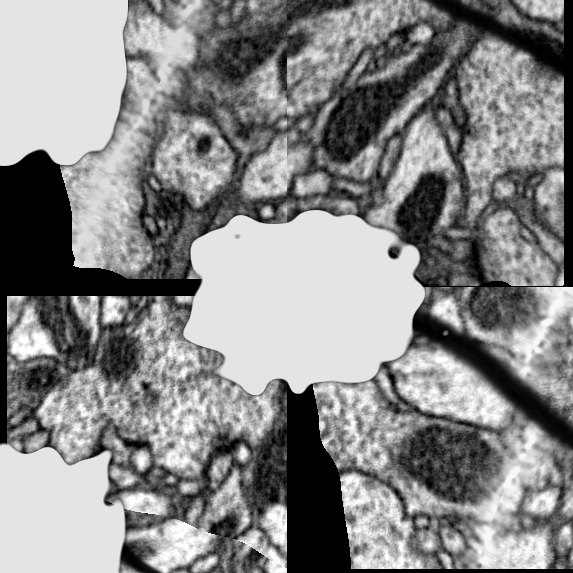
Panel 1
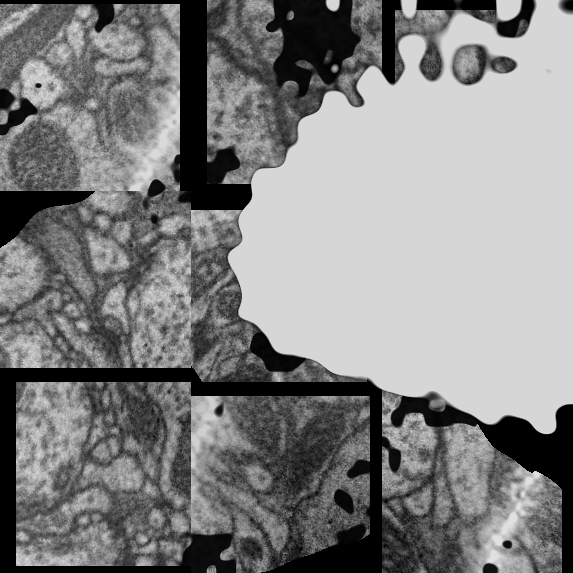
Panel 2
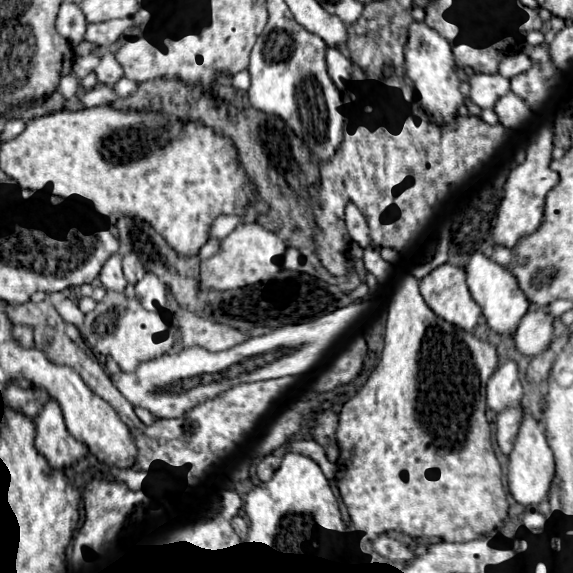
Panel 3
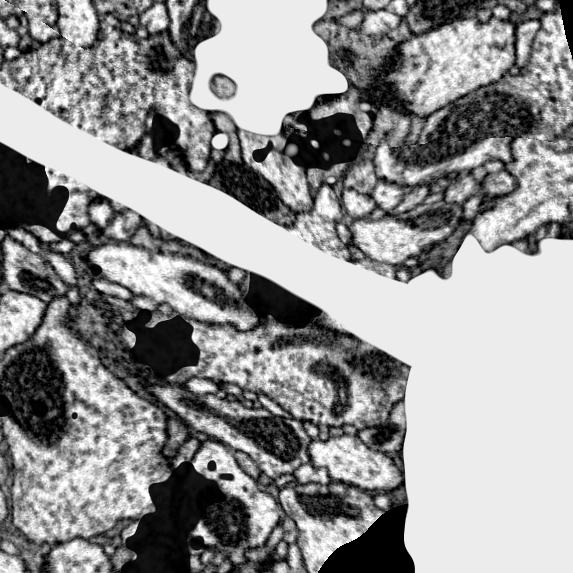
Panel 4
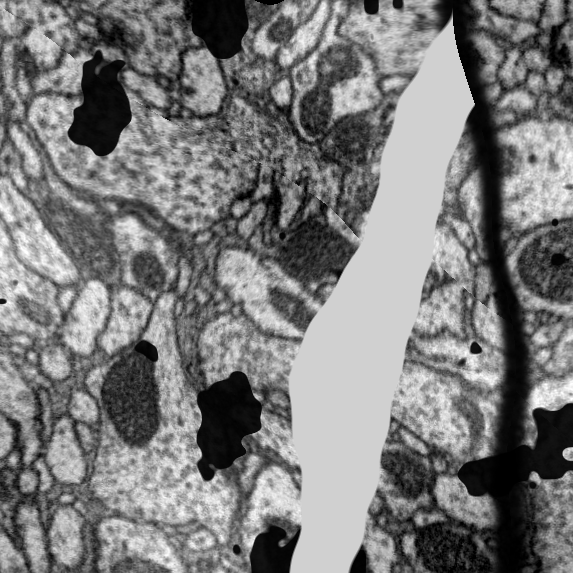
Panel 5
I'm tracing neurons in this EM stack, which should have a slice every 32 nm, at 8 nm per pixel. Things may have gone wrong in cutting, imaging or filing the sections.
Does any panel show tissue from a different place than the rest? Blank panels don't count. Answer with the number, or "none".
2

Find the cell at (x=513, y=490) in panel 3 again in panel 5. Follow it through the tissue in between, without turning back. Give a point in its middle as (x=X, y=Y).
(x=64, y=456)

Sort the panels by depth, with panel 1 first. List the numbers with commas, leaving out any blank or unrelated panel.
1, 4, 5, 3

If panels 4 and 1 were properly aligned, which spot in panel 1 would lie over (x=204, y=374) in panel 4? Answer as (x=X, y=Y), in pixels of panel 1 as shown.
(x=416, y=21)

